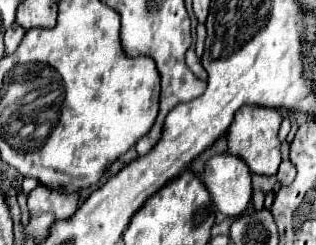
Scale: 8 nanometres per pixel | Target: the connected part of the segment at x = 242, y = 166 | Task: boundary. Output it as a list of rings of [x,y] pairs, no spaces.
[[[230,153],[214,155],[206,161],[202,179],[214,205],[228,217],[238,217],[250,203],[252,185],[248,165]]]

